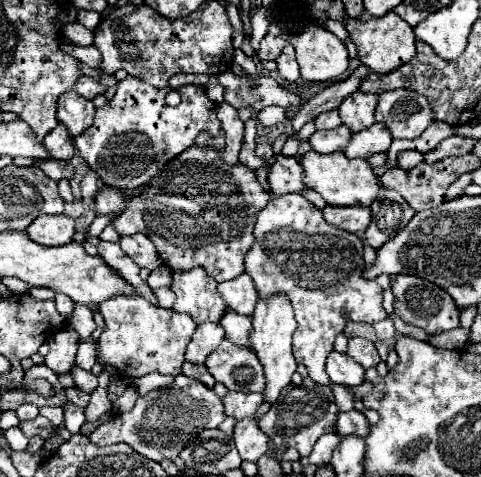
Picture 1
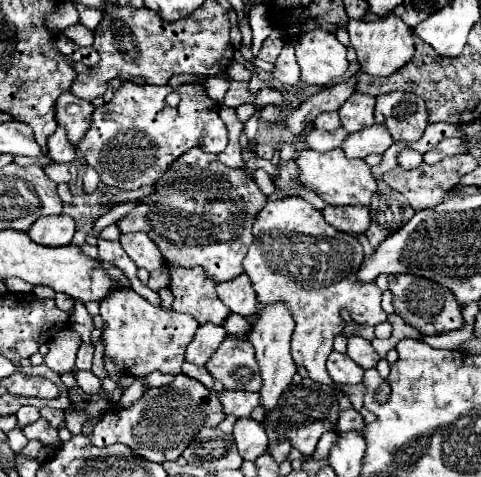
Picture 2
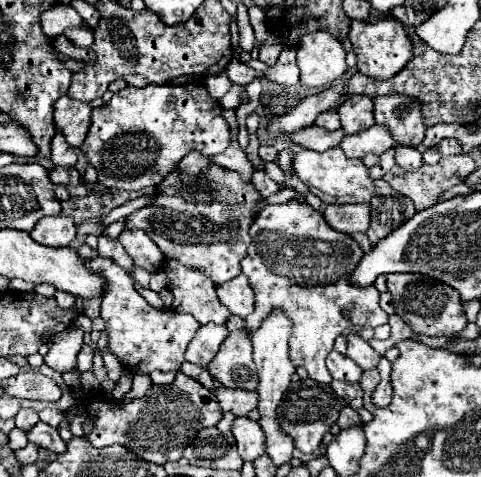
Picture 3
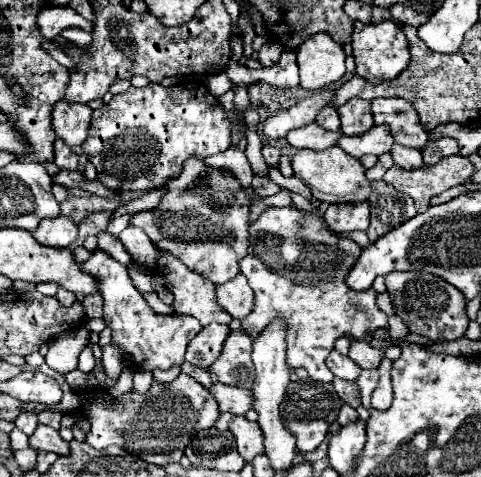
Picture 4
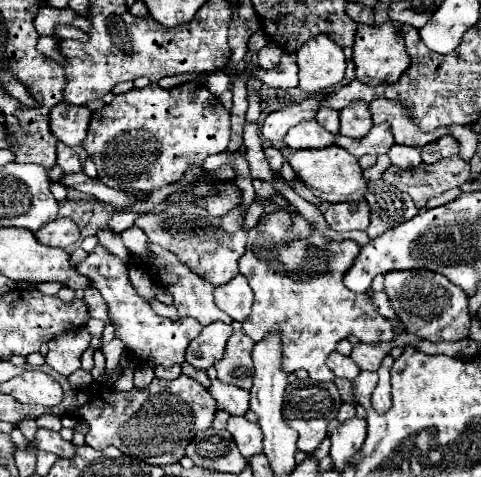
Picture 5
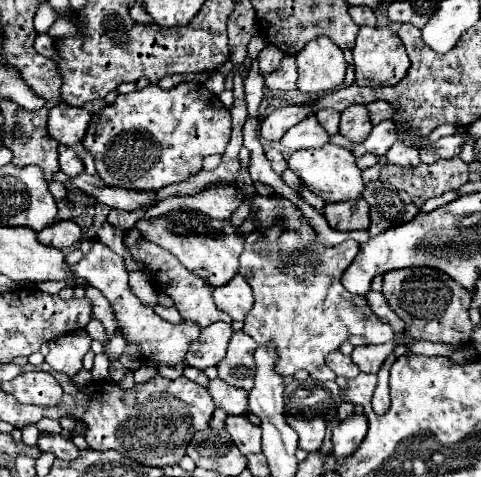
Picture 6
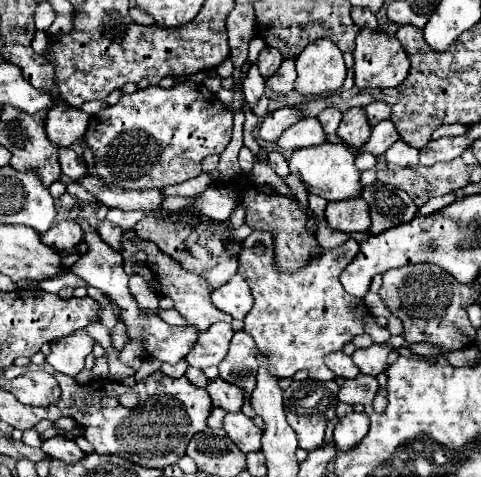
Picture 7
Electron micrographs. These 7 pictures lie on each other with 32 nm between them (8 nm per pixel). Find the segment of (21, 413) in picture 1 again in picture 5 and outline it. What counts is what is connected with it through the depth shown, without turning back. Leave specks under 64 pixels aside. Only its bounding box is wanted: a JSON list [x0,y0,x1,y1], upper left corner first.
[17,419,38,443]

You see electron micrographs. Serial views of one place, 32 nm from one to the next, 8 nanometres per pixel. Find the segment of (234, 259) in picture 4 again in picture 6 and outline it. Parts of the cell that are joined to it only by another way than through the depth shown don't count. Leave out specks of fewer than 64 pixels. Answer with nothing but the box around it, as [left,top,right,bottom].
[136,208,246,286]

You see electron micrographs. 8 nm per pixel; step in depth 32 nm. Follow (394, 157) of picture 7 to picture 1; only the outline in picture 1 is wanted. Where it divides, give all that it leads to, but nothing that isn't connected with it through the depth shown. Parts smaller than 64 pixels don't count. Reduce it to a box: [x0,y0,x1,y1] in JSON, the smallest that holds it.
[396,150,424,170]

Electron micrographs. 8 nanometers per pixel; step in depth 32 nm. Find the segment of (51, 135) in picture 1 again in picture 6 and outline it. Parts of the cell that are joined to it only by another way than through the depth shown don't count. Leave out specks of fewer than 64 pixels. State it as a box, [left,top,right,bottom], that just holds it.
[58,144,84,176]

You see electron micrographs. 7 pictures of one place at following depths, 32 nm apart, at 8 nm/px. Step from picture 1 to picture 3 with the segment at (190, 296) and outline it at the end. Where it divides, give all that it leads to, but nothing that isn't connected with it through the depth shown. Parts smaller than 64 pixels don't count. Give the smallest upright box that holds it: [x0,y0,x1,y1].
[162,260,230,324]

